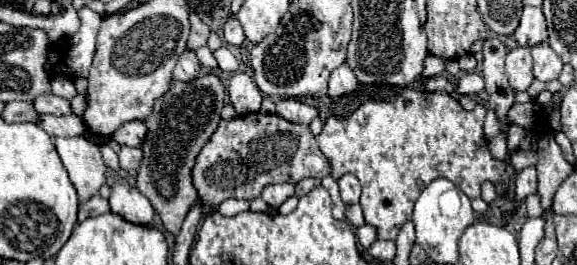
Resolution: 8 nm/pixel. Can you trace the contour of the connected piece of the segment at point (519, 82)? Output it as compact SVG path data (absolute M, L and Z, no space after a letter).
M513 48L507 54L507 68L505 74L513 90L527 90L533 82L531 72L531 50L529 48Z

